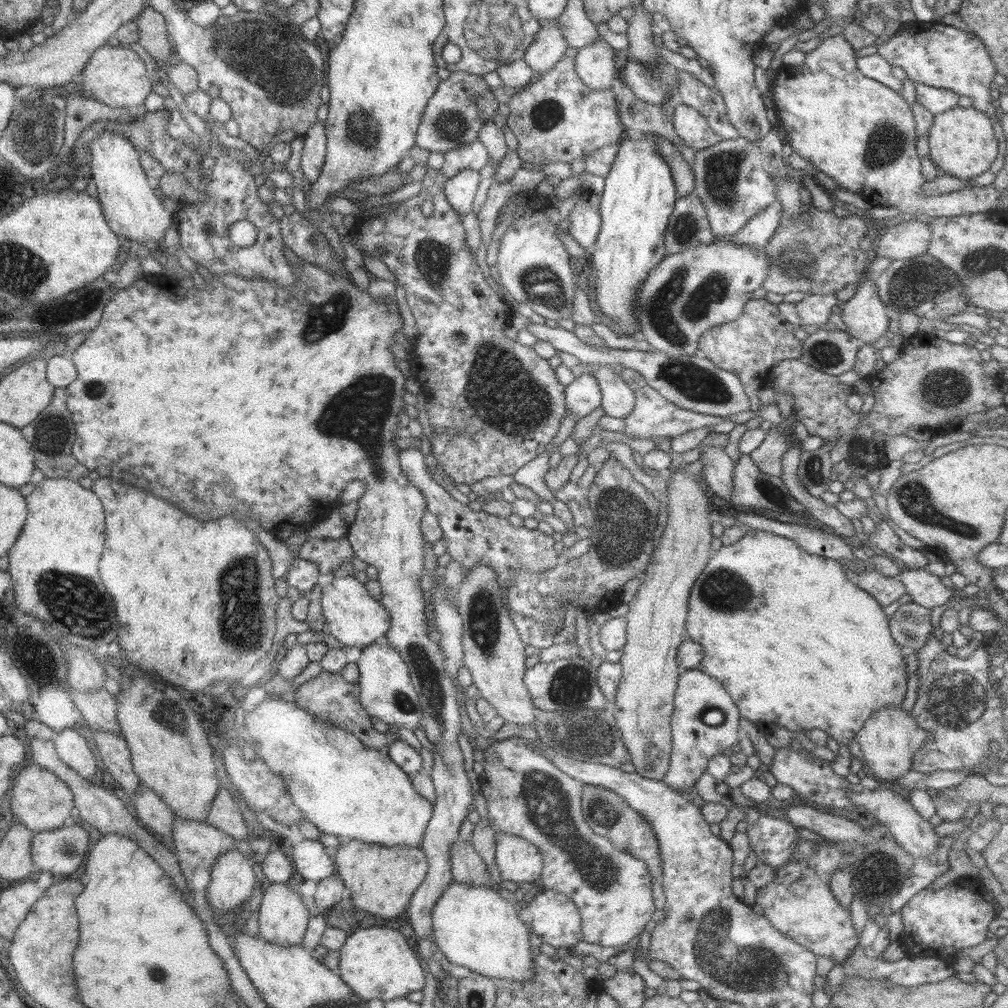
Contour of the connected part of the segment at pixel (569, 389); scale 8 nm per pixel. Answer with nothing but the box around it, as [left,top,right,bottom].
[565,372,601,420]

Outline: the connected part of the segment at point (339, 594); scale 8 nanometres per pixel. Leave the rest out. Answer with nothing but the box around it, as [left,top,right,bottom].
[321,574,390,649]

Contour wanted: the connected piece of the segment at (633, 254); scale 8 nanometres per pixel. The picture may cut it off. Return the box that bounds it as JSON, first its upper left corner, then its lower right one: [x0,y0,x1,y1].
[588,134,678,337]

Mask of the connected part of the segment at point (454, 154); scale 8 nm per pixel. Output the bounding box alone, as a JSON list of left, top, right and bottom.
[442,139,489,177]

